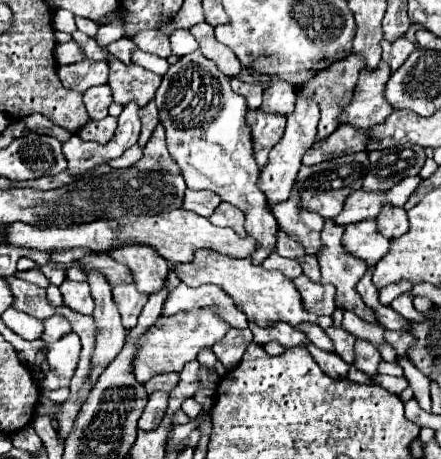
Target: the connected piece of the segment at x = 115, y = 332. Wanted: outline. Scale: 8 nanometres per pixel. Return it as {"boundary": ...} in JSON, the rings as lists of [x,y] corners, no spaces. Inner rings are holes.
{"boundary":[[[90,272],[90,290],[94,298],[92,318],[98,322],[98,342],[94,344],[94,376],[100,376],[124,346],[126,330],[120,324],[118,308],[112,300],[112,288],[100,272]]]}

